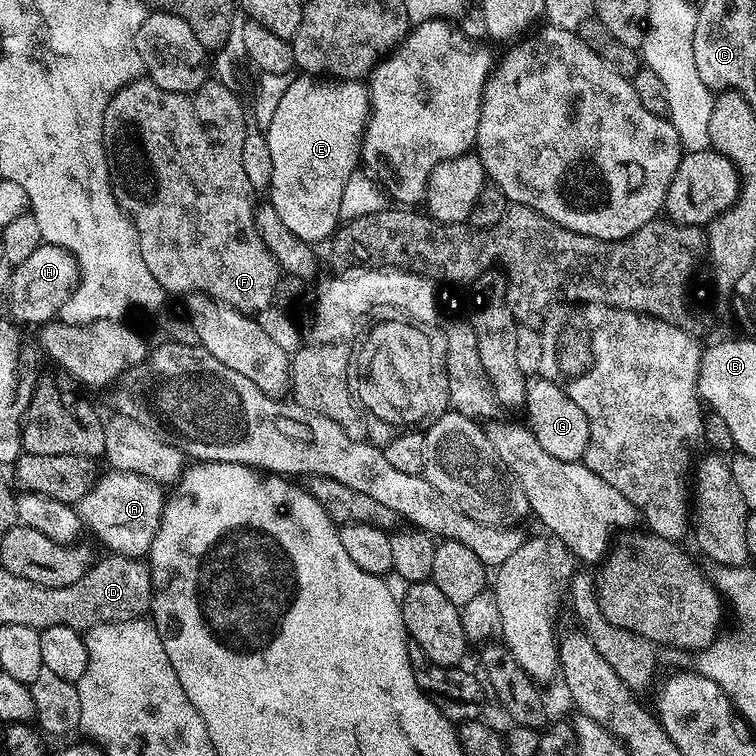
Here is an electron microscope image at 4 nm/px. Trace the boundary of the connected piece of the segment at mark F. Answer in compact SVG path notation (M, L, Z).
M147 78L138 80L129 80L124 88L117 88L114 98L110 98L110 102L106 106L106 114L104 115L104 148L108 152L108 171L112 181L112 193L116 195L116 200L120 203L120 207L132 217L136 233L140 239L140 253L142 254L142 262L146 262L146 270L150 270L150 274L154 274L154 278L158 283L164 287L165 293L172 294L172 292L184 292L183 294L191 294L194 292L203 292L214 299L219 300L221 304L228 304L234 310L245 314L259 314L262 310L273 307L274 300L272 295L276 292L276 283L279 282L280 276L282 277L281 265L276 263L276 257L273 256L272 251L266 246L266 242L260 237L260 230L256 225L256 209L258 207L257 189L250 186L250 178L246 178L246 169L242 166L242 142L246 142L246 134L249 132L249 125L244 125L244 108L240 105L238 97L232 93L233 89L227 84L220 83L219 79L209 78L205 80L201 88L195 88L192 92L171 92L170 90L162 90L154 81Z

